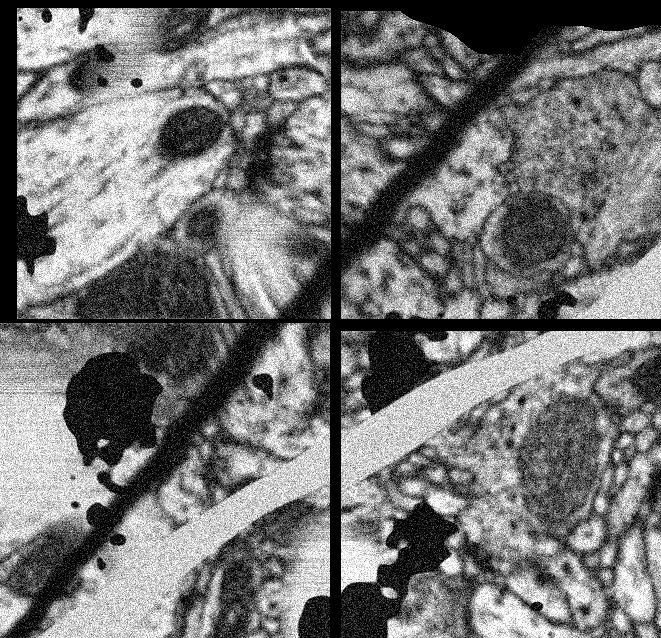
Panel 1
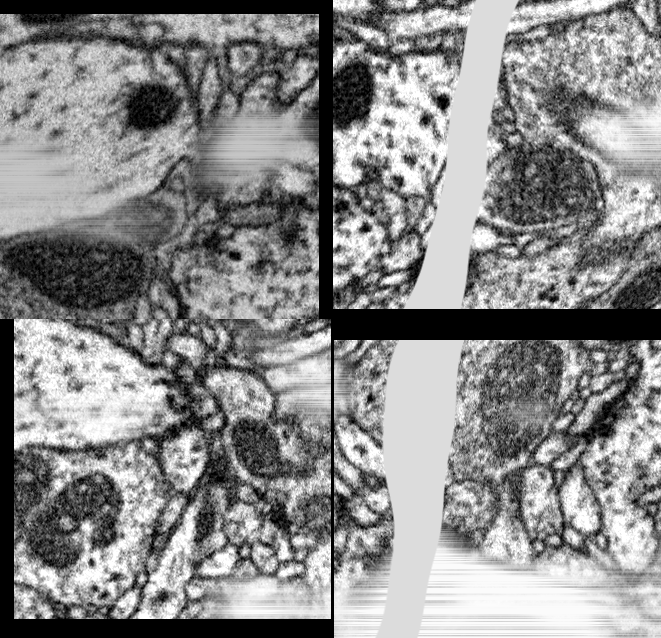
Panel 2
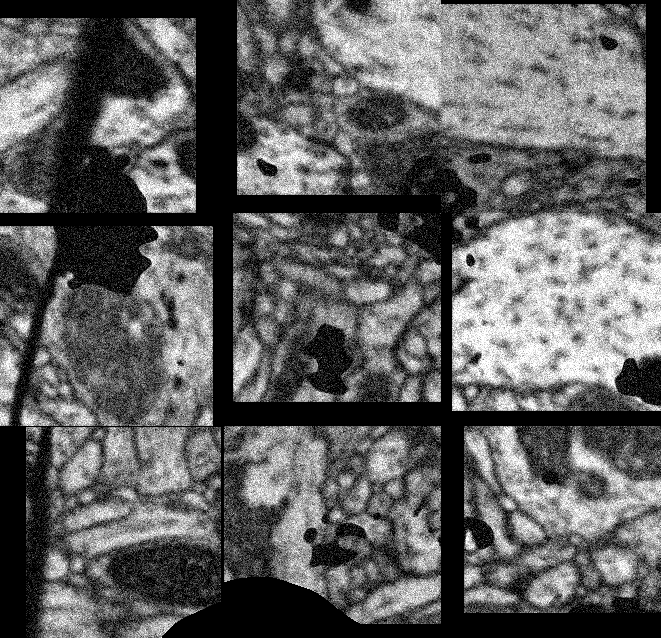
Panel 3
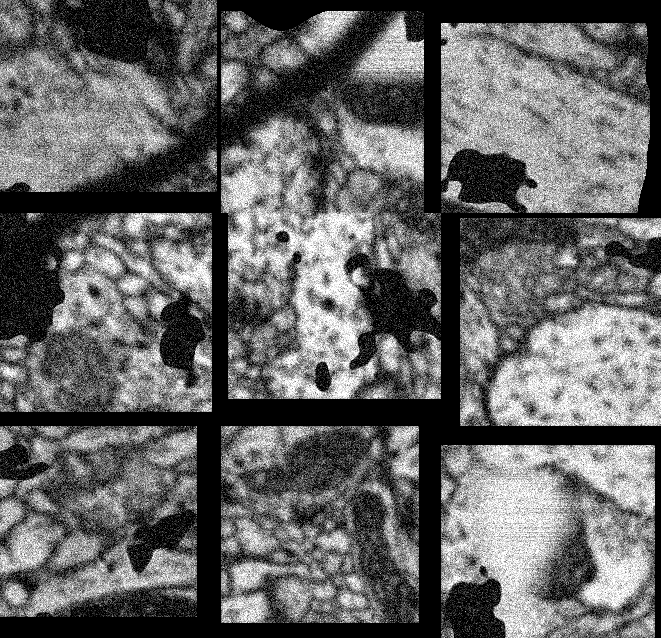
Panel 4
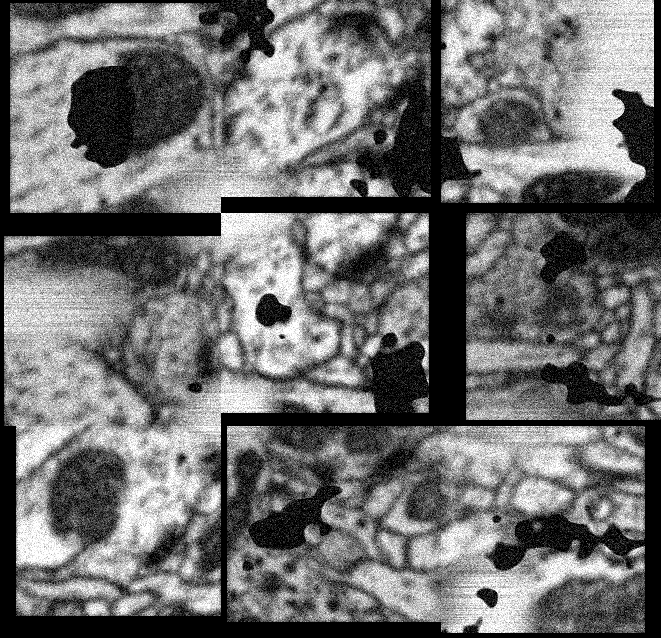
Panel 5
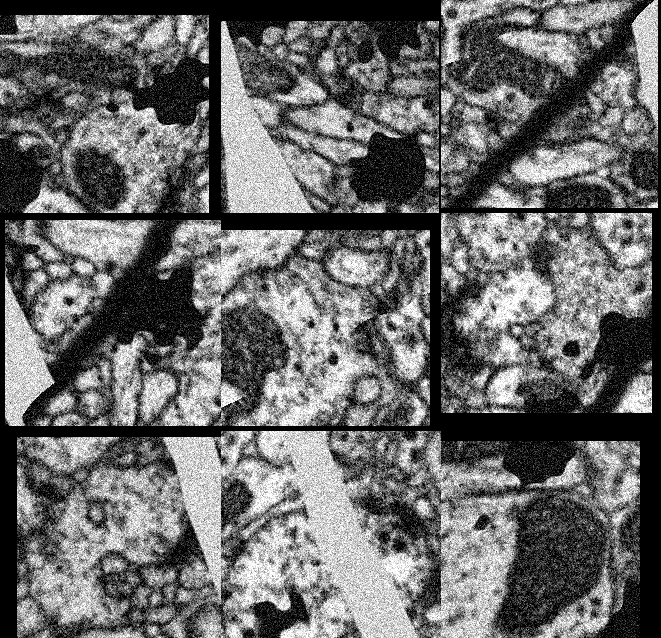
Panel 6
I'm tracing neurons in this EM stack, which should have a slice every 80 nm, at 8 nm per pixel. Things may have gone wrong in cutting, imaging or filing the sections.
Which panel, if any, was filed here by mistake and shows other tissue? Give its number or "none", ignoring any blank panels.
none

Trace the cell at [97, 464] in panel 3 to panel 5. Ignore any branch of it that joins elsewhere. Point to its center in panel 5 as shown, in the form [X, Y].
[631, 361]

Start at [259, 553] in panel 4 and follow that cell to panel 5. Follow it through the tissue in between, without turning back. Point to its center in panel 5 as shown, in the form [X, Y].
[380, 496]

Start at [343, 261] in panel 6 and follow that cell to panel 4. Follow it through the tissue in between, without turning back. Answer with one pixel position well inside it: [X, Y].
[411, 451]

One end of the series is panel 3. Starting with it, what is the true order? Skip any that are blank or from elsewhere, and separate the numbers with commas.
3, 2, 1, 4, 5, 6

